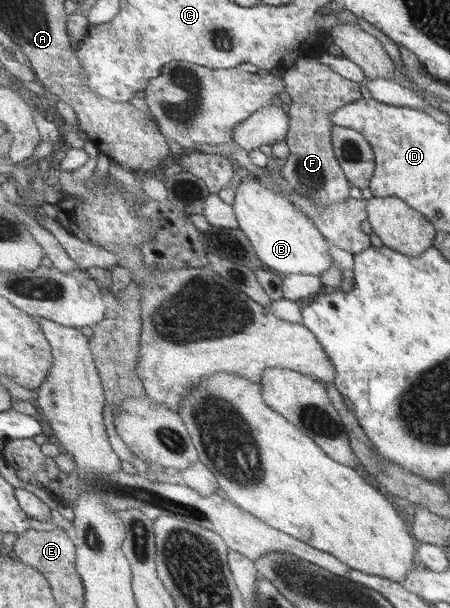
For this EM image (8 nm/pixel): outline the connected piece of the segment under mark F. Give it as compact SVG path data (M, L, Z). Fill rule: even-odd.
M305 53L299 56L293 67L284 68L281 76L290 98L287 112L291 123L286 141L291 155L279 171L295 191L320 209L326 209L333 203L342 203L351 195L352 183L348 181L334 152L332 131L336 125L331 120L331 113L361 99L361 85L355 80L345 79L330 65Z

